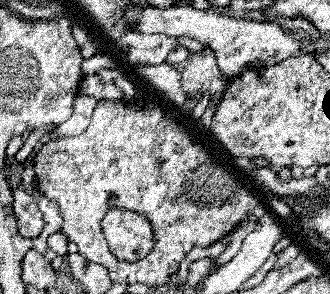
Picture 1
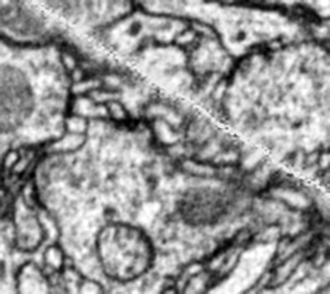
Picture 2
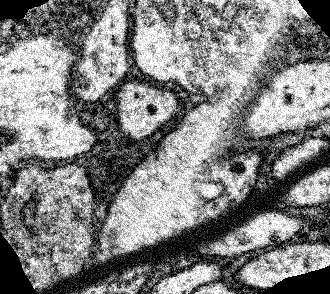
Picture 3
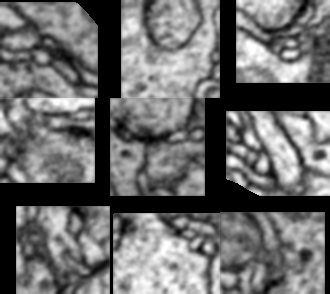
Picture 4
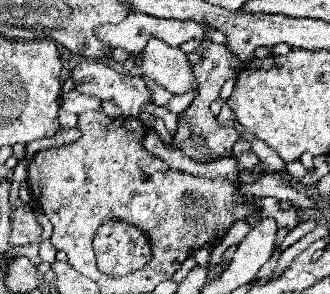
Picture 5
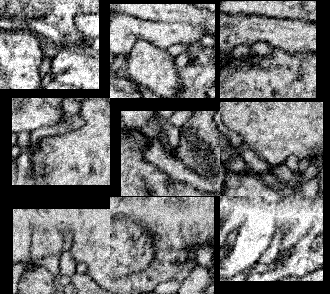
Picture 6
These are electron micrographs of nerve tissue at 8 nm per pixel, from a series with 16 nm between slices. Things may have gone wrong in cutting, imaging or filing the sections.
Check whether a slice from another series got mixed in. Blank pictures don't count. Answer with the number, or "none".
3

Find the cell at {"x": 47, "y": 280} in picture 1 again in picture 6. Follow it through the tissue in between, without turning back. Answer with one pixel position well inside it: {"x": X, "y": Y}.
{"x": 36, "y": 285}

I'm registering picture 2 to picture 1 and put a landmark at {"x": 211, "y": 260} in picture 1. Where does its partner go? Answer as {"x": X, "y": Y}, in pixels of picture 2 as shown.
{"x": 208, "y": 274}

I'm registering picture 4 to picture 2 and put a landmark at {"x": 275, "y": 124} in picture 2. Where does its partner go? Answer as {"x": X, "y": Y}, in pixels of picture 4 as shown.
{"x": 188, "y": 283}

